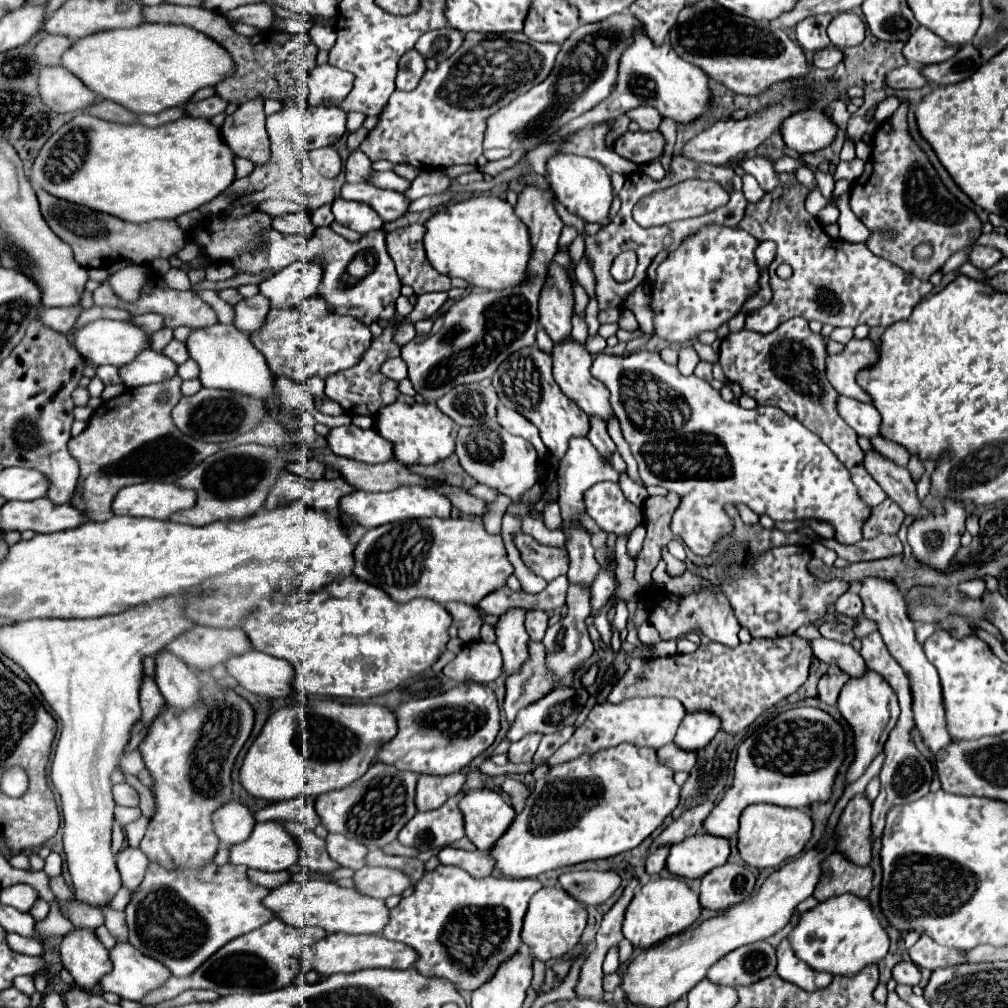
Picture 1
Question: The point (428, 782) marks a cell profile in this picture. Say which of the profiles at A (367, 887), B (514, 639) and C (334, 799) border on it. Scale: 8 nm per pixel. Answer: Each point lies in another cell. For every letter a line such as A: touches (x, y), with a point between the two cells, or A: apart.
A: apart
B: apart
C: touches (415, 794)

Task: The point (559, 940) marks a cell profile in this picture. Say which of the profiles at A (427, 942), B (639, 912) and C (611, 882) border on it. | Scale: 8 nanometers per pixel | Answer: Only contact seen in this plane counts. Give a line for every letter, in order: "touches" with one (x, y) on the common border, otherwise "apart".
A: touches (524, 916)
B: apart
C: touches (571, 895)

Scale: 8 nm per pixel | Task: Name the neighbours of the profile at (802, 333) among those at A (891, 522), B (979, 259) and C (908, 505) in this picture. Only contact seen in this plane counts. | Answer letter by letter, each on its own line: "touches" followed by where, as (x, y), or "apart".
A: touches (880, 502)
B: apart
C: touches (872, 476)

